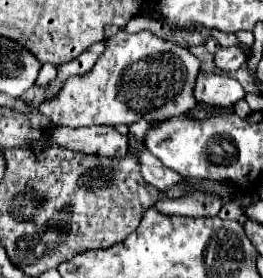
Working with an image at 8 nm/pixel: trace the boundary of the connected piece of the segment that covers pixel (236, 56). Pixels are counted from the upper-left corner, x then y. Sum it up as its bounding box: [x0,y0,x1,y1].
[214,47,246,73]

